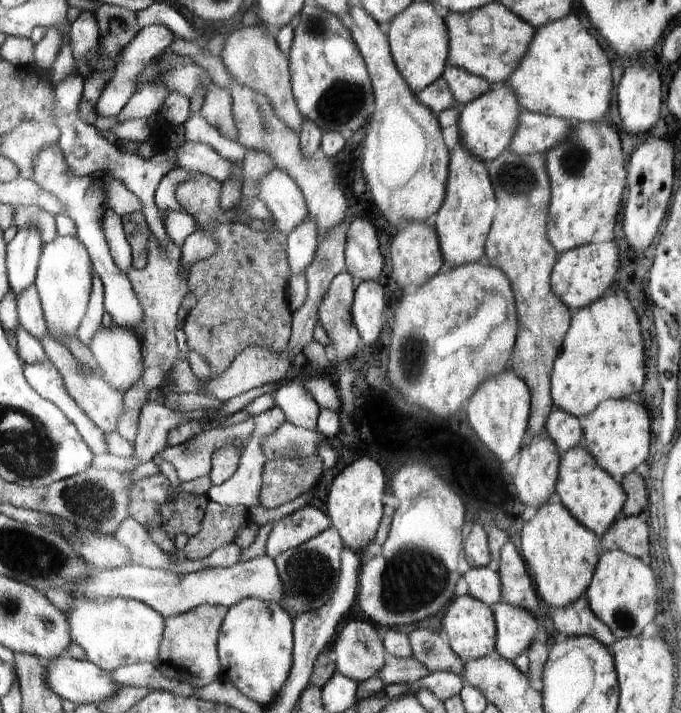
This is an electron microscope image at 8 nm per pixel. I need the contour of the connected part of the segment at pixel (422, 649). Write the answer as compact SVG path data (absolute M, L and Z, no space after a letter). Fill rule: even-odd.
M417 629L408 635L413 656L431 672L448 671L460 678L465 675L465 662L452 652L448 640L427 629Z

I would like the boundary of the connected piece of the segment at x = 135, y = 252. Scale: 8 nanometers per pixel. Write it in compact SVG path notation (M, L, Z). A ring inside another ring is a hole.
M133 212L121 216L123 229L131 246L132 264L131 266L142 270L147 263L147 244L149 242L149 229L143 212Z

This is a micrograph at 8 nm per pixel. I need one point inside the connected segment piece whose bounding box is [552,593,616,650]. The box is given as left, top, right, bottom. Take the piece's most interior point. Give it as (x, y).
(578, 619)

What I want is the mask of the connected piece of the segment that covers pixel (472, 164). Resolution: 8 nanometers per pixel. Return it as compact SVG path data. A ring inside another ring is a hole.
M457 124L443 129L443 139L451 155L446 183L446 196L439 211L434 216L434 228L437 232L443 261L451 268L454 268L456 266L464 266L464 264L472 264L472 262L476 263L482 256L485 256L485 242L493 221L496 201L490 177L487 175L487 164L484 164L479 158L472 156L463 147L459 132L457 131Z

